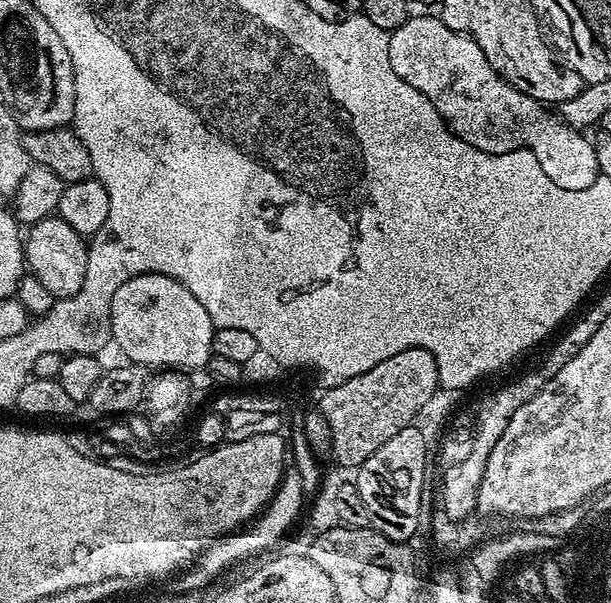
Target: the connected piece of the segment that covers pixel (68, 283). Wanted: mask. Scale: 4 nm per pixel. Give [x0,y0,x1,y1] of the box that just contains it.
[24,213,88,300]

